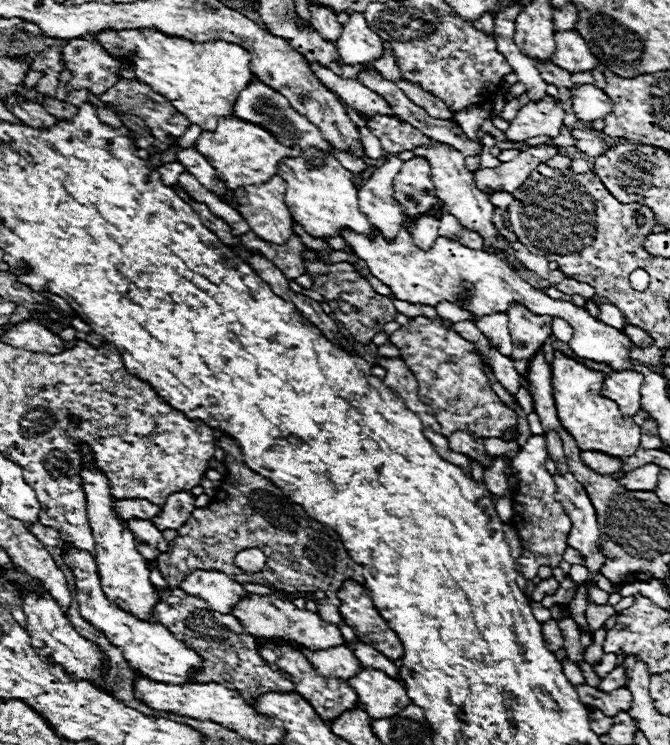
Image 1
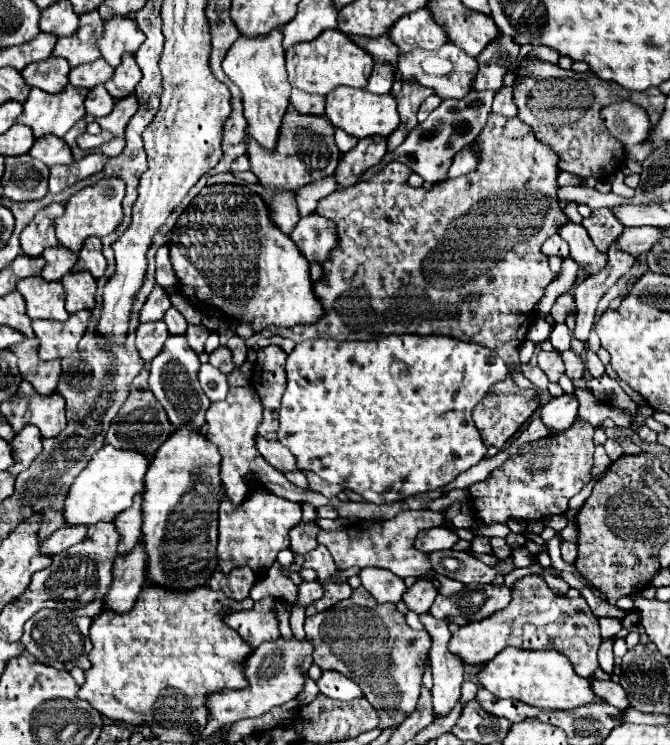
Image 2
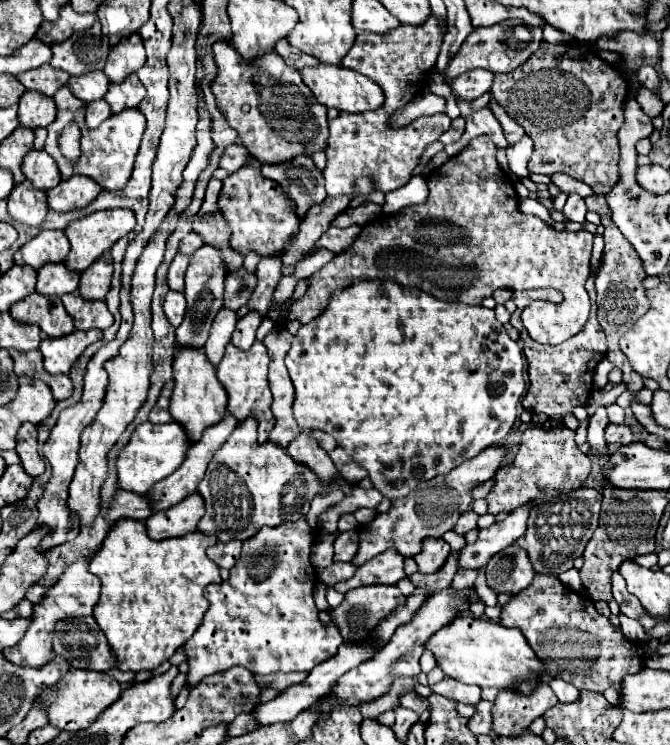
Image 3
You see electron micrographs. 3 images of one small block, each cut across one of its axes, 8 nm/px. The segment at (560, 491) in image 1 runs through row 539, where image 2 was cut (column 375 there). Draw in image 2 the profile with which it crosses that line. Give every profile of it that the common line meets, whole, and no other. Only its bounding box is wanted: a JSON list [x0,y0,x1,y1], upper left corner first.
[358,568,406,602]

